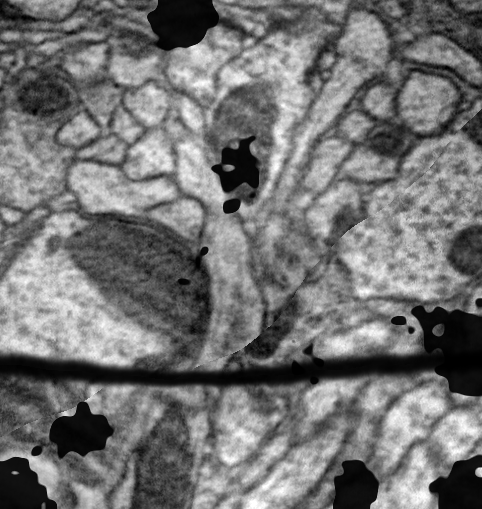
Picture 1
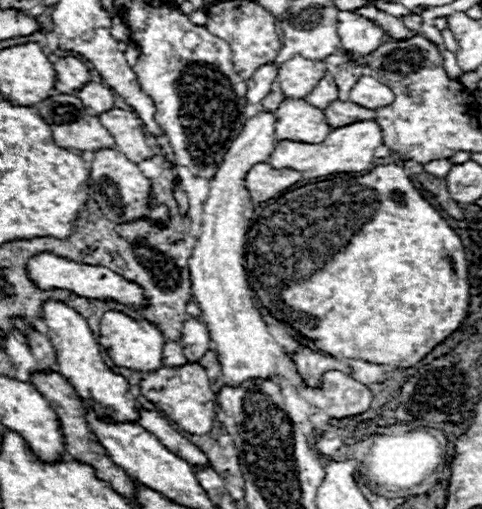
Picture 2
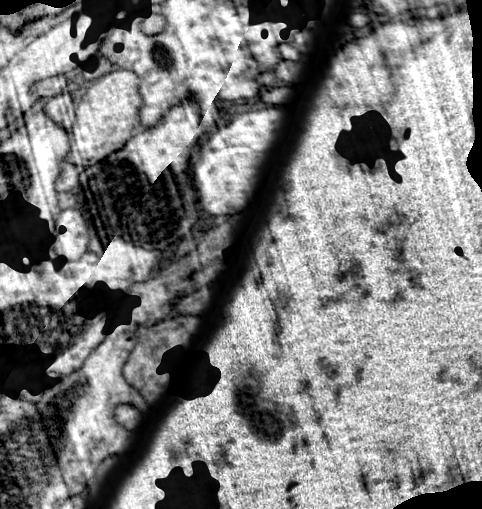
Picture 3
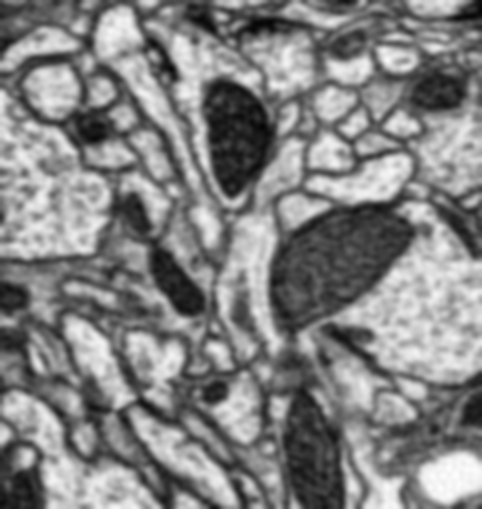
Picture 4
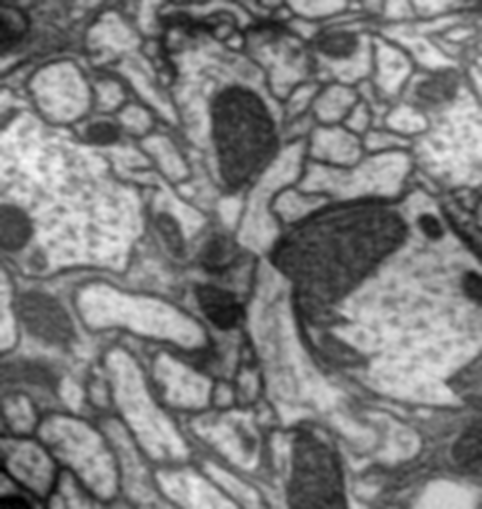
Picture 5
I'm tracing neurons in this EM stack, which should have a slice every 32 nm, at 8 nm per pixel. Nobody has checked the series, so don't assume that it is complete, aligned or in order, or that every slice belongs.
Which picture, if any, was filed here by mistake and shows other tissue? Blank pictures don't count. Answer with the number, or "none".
3

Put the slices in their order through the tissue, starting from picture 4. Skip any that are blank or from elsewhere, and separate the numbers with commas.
4, 1, 2, 5

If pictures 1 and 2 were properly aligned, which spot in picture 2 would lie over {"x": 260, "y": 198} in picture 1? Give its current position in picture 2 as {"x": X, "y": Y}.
{"x": 190, "y": 166}

